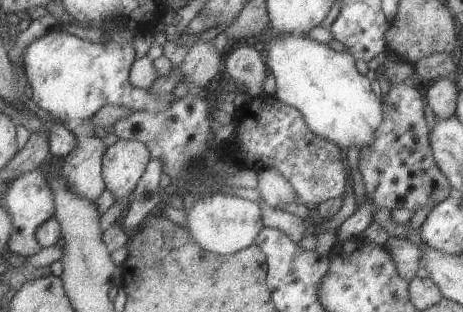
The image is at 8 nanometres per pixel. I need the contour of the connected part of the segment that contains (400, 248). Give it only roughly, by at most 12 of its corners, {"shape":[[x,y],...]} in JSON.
{"shape":[[389,237],[401,277],[409,283],[422,267],[419,247],[408,239]]}

